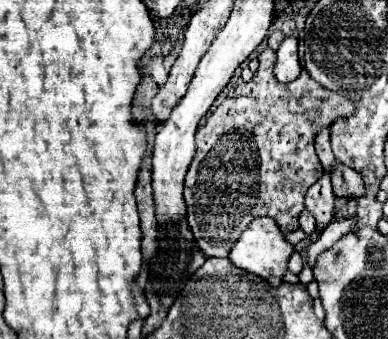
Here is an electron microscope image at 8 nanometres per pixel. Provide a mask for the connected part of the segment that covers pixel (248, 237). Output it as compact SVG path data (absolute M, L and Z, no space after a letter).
M256 218L250 222L250 226L242 232L242 238L234 244L230 252L230 260L252 274L258 274L260 278L268 280L272 286L278 286L288 270L288 260L294 252L294 246L284 238L280 228L274 224L272 218Z

